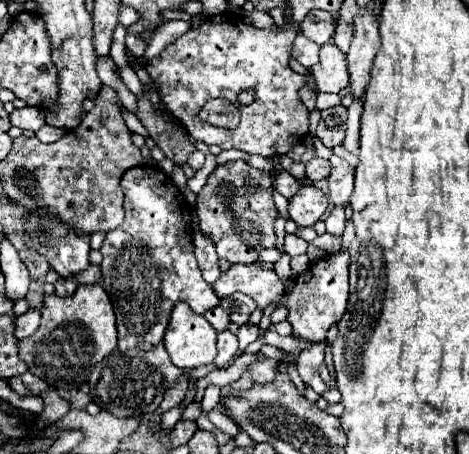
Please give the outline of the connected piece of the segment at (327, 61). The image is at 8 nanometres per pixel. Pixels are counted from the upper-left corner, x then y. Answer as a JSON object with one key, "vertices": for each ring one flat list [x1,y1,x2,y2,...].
{"vertices":[[328,42,320,48,320,62,314,68,310,68,310,72,314,76,318,92,338,94,342,88,348,86,346,56,332,42]]}

